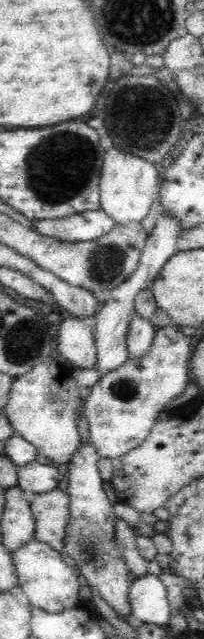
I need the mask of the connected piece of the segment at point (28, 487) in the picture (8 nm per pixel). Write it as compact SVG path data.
M32 460L17 467L18 487L25 495L44 493L58 487L61 481L56 466L44 465Z

